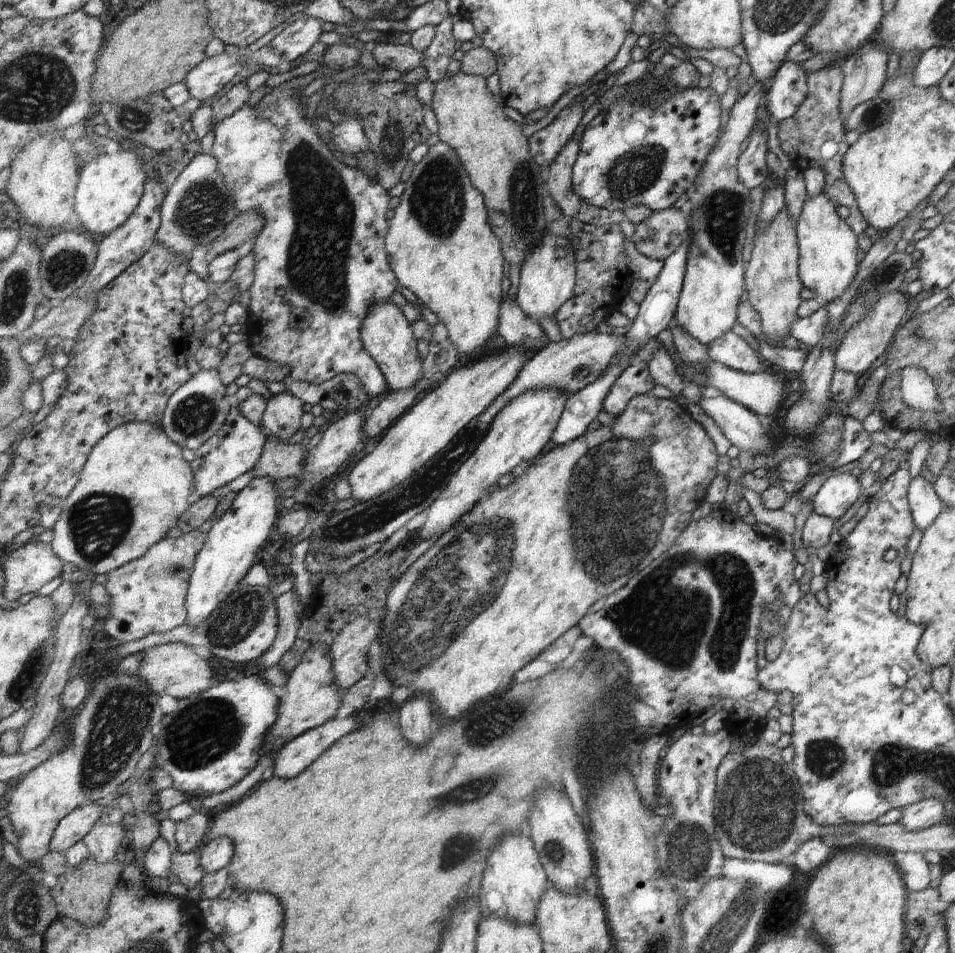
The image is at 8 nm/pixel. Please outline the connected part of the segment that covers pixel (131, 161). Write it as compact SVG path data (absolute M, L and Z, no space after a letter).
M114 147L114 151L97 155L86 163L80 171L75 208L83 230L106 237L125 224L139 206L147 180L144 164L133 149Z

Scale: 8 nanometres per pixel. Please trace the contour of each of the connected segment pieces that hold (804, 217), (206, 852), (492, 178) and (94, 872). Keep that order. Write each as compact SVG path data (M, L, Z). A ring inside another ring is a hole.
M823 194L807 197L796 218L794 231L798 246L798 277L802 286L812 290L824 304L841 296L853 280L857 268L855 235L835 211L834 204Z
M219 835L203 845L198 851L200 854L200 864L205 874L217 872L225 866L229 866L235 856L235 845L232 838L226 835Z
M461 70L457 73L447 73L436 84L431 108L437 120L439 140L456 149L472 178L472 183L484 194L489 216L493 218L490 220L493 222L492 229L500 238L504 257L509 264L516 264L520 268L526 256L542 243L543 237L549 232L543 208L548 188L541 180L544 169L530 151L530 137L523 134L518 122L509 119L503 112L502 100L491 93L484 76L472 75ZM495 212L501 212L503 218L495 220Z
M89 856L77 867L68 868L61 878L51 882L52 897L60 914L73 917L88 927L94 927L104 921L108 916L107 911L116 886L123 880L124 868L123 863L115 859L111 862L100 863L93 856Z

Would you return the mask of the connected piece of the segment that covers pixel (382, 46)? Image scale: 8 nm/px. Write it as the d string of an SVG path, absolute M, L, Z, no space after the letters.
M375 43L371 53L380 66L394 68L402 73L415 70L424 57L424 53L415 50L411 45L393 43Z

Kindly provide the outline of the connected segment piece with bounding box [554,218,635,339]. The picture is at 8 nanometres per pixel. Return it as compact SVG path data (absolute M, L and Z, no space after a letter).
M574 218L569 220L571 246L576 254L576 287L574 295L554 316L563 338L592 333L607 316L617 312L619 302L629 294L635 279L625 250L625 236L619 224L594 225Z

